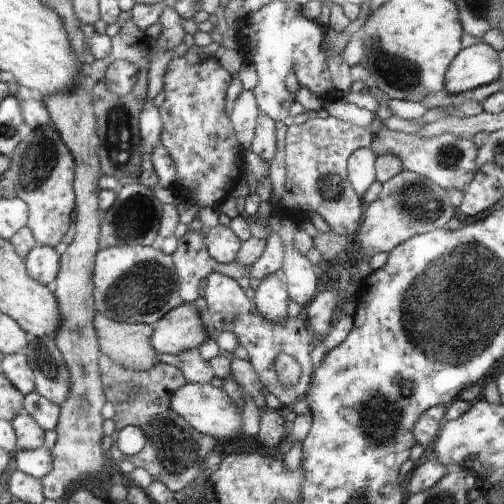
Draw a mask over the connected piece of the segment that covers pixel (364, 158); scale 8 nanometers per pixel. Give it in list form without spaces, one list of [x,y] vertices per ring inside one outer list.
[[[362,147],[354,150],[347,160],[348,180],[354,192],[362,198],[364,192],[372,186],[375,180],[376,155],[371,147]]]

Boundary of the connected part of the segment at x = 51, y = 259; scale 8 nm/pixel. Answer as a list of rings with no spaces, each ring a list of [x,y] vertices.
[[[38,244],[28,255],[26,264],[34,279],[45,285],[52,284],[62,268],[60,257],[54,246]]]

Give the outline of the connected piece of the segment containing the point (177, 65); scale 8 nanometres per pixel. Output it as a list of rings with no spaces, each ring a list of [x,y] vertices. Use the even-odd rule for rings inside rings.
[[[180,57],[172,61],[163,81],[166,94],[166,100],[161,109],[165,120],[163,144],[170,150],[178,167],[178,178],[175,184],[190,190],[191,198],[188,201],[198,200],[202,206],[215,209],[230,198],[238,188],[238,184],[242,182],[242,178],[246,178],[248,173],[246,148],[242,148],[239,141],[233,116],[228,115],[226,111],[228,88],[233,78],[233,74],[226,70],[216,58],[207,58],[198,64],[187,66],[186,58]]]

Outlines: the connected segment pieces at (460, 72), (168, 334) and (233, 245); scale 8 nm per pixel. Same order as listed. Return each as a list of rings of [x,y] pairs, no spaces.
[[[477,41],[462,51],[450,64],[444,90],[448,94],[460,94],[501,78],[500,53],[492,46]]]
[[[184,303],[154,324],[152,346],[160,354],[180,355],[211,338],[195,303]]]
[[[218,224],[207,233],[207,245],[219,263],[234,263],[242,250],[242,239],[228,225]]]

